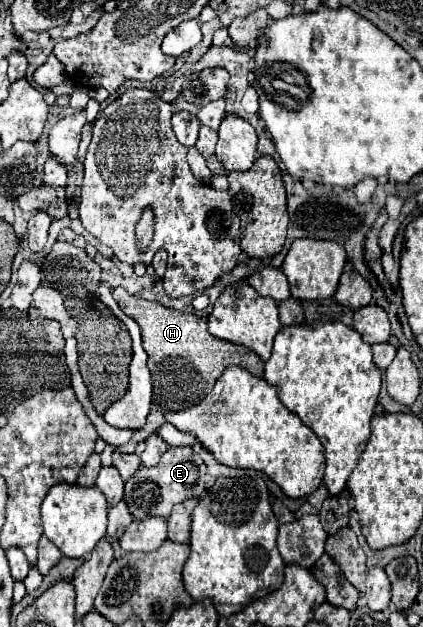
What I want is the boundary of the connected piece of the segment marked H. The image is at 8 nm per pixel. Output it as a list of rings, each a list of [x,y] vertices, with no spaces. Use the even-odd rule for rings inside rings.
[[[121,287],[113,289],[113,297],[129,317],[139,321],[143,347],[151,359],[149,369],[153,375],[153,389],[155,389],[157,403],[161,397],[165,397],[165,407],[175,407],[175,411],[181,411],[199,403],[203,397],[207,397],[207,393],[215,385],[215,379],[223,373],[227,365],[241,365],[253,375],[259,375],[259,377],[263,375],[265,363],[257,353],[249,351],[245,345],[235,345],[235,343],[213,337],[207,331],[207,321],[203,317],[181,313],[169,307],[163,307],[161,303],[155,303],[155,301],[139,299]],[[173,365],[181,367],[181,381],[179,377],[175,379],[167,375],[167,371],[173,371]]]

